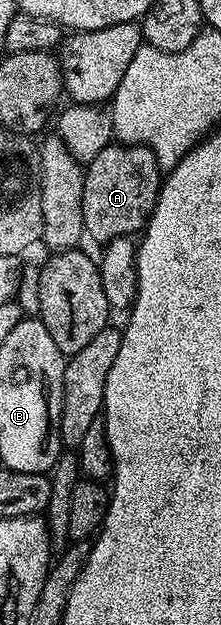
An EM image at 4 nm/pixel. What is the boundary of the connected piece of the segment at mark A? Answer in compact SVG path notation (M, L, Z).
M109 144L87 163L82 188L82 220L87 237L97 244L115 238L136 236L148 225L148 218L160 195L162 171L148 146Z

